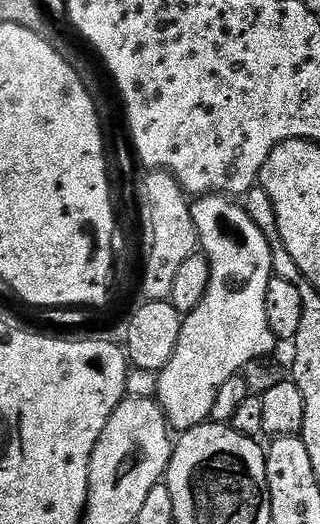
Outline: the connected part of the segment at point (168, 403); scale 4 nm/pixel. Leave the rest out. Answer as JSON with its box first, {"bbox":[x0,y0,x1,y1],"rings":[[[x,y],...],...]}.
{"bbox":[155,195,278,433],"rings":[[[201,195],[193,198],[191,204],[190,223],[194,231],[196,227],[200,234],[198,247],[210,265],[210,289],[206,297],[202,297],[202,305],[198,305],[198,309],[194,309],[189,315],[183,316],[174,357],[170,357],[164,370],[159,372],[155,398],[168,418],[169,428],[176,433],[189,431],[199,423],[209,422],[213,418],[212,410],[216,407],[216,399],[221,398],[220,387],[226,385],[226,381],[236,379],[247,363],[270,354],[272,346],[277,346],[278,343],[276,336],[272,334],[266,313],[266,289],[274,277],[274,272],[272,250],[262,229],[254,225],[243,202],[237,201],[231,195]]]}

